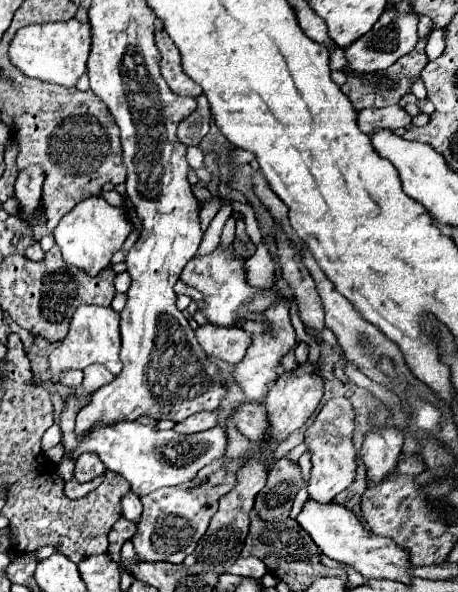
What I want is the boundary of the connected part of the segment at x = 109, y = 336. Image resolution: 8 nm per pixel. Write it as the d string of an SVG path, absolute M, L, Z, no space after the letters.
M80 306L74 312L70 332L68 336L58 344L58 348L50 354L48 364L50 364L50 380L58 382L60 372L74 368L74 370L84 370L90 364L102 364L106 370L110 370L114 376L120 374L122 362L120 362L120 314L114 312L112 308L104 306Z

